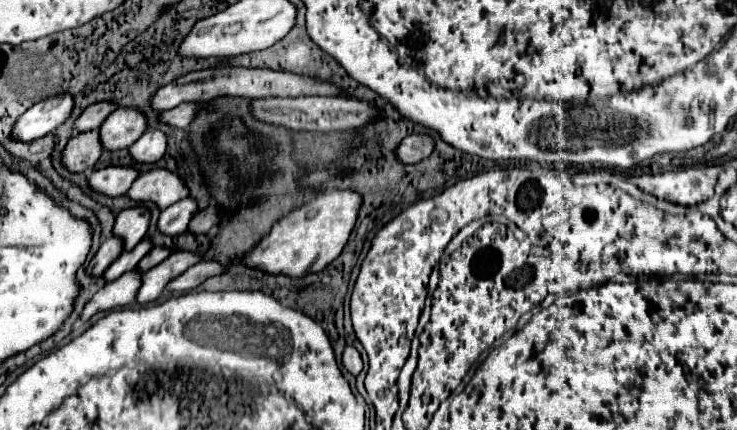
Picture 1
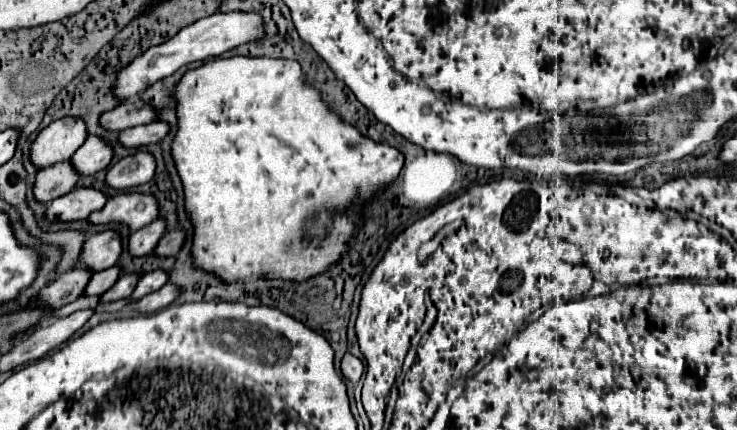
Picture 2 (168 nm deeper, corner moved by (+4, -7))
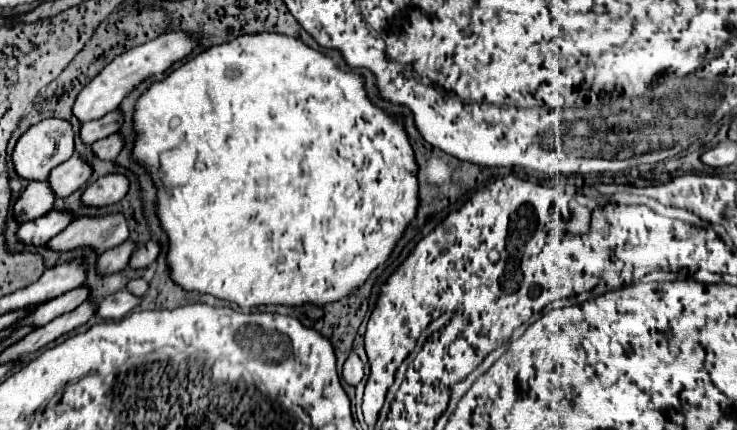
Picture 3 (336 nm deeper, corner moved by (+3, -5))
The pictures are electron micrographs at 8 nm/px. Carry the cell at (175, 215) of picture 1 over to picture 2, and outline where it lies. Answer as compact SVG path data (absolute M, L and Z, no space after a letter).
M155 220L143 230L137 230L129 238L129 254L135 258L149 256L165 232L165 220Z

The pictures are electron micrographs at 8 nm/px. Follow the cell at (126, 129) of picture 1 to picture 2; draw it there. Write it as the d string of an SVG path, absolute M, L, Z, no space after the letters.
M87 136L85 144L73 154L71 164L79 176L91 176L105 170L113 158L113 150L97 136Z

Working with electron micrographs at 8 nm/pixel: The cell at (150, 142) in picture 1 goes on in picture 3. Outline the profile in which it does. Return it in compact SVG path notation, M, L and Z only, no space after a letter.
M106 174L98 178L82 194L82 202L88 206L106 206L122 200L128 194L130 180L124 174Z

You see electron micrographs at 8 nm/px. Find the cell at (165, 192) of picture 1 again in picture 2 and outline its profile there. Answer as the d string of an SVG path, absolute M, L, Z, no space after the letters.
M121 192L107 200L103 210L93 212L87 222L91 224L125 224L129 232L137 232L149 222L157 220L157 200L151 194Z

